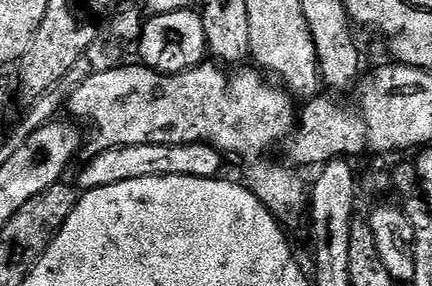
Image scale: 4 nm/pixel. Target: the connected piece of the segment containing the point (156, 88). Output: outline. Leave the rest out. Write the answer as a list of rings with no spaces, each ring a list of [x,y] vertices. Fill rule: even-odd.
[[[208,62],[205,66],[199,68],[199,70],[193,70],[193,72],[185,74],[185,76],[182,77],[171,78],[170,76],[162,76],[153,69],[146,68],[142,63],[135,64],[136,65],[126,65],[126,63],[124,63],[107,72],[93,72],[91,75],[89,75],[90,77],[86,78],[85,81],[73,91],[72,98],[70,98],[68,101],[68,109],[73,113],[71,116],[75,118],[77,122],[85,121],[85,123],[88,124],[90,128],[92,128],[92,134],[90,134],[89,137],[87,134],[86,137],[86,149],[89,149],[87,151],[89,154],[98,155],[100,152],[104,152],[112,148],[136,146],[138,144],[158,144],[164,146],[190,145],[196,143],[208,144],[224,155],[234,155],[251,162],[244,171],[244,179],[247,183],[245,183],[245,186],[257,201],[260,201],[264,206],[267,207],[269,213],[272,214],[274,218],[276,218],[276,221],[279,222],[279,224],[285,230],[291,231],[291,229],[293,229],[294,231],[303,224],[303,221],[305,220],[310,208],[310,189],[308,183],[306,185],[302,178],[294,174],[293,172],[295,172],[295,170],[291,166],[285,165],[286,167],[282,167],[278,163],[261,159],[261,157],[267,153],[268,149],[276,146],[280,142],[280,144],[283,144],[297,128],[298,108],[290,96],[286,95],[284,91],[278,91],[278,89],[274,89],[274,87],[270,86],[270,84],[265,81],[265,79],[263,79],[263,77],[258,74],[258,72],[255,71],[255,68],[240,72],[226,73],[213,63]]]

